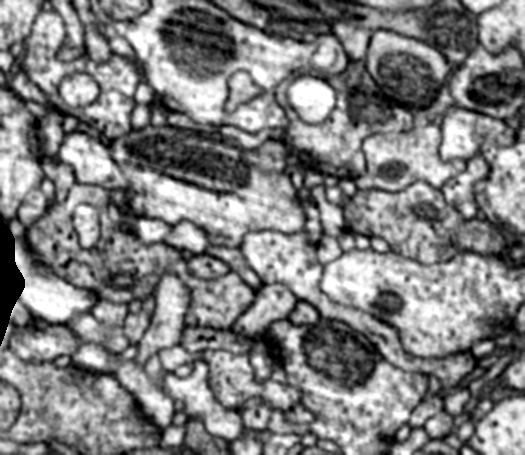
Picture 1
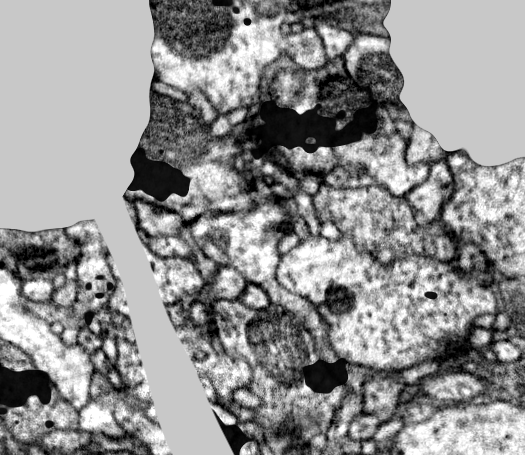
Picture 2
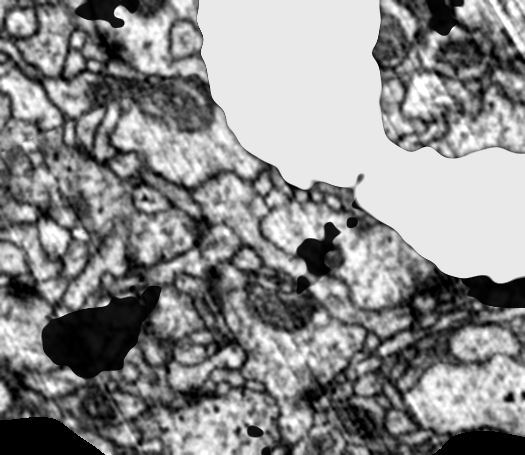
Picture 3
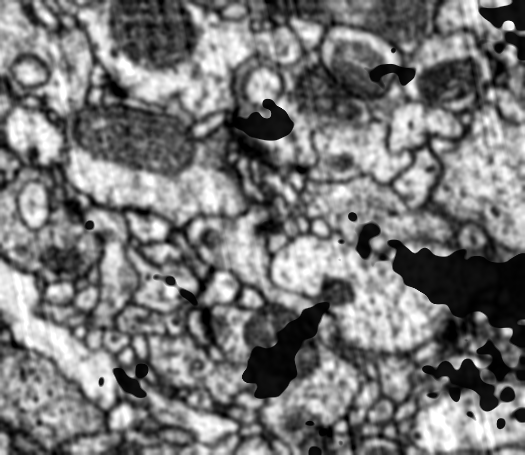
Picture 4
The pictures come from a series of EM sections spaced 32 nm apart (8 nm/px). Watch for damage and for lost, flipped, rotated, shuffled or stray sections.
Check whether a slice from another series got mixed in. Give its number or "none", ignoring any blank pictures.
none

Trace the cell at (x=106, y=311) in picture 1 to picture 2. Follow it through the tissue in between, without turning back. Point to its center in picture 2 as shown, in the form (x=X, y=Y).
(x=35, y=290)

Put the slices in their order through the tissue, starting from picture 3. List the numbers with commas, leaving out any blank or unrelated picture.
3, 1, 4, 2

